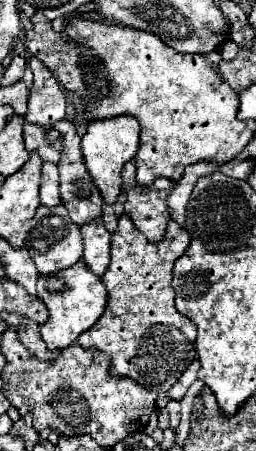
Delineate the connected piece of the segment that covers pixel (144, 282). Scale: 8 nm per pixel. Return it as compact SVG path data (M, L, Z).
M123 214L113 232L111 264L103 274L103 284L109 292L105 314L77 338L83 348L109 354L117 376L131 378L157 394L167 392L197 356L195 324L177 312L171 286L173 264L189 248L189 242L187 230L175 224L175 220L169 220L163 240L149 242L131 218Z

